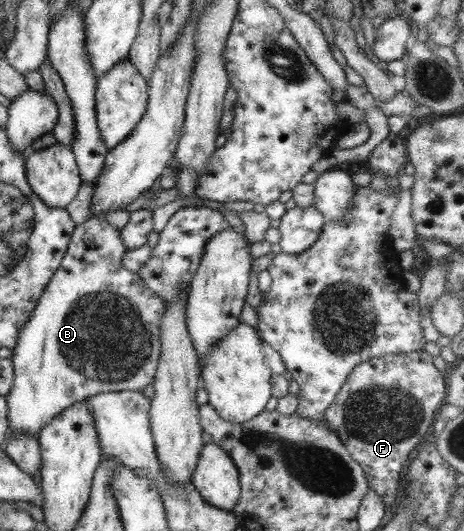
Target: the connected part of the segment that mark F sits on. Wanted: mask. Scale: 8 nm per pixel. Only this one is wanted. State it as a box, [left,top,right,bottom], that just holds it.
[324,349,445,511]

